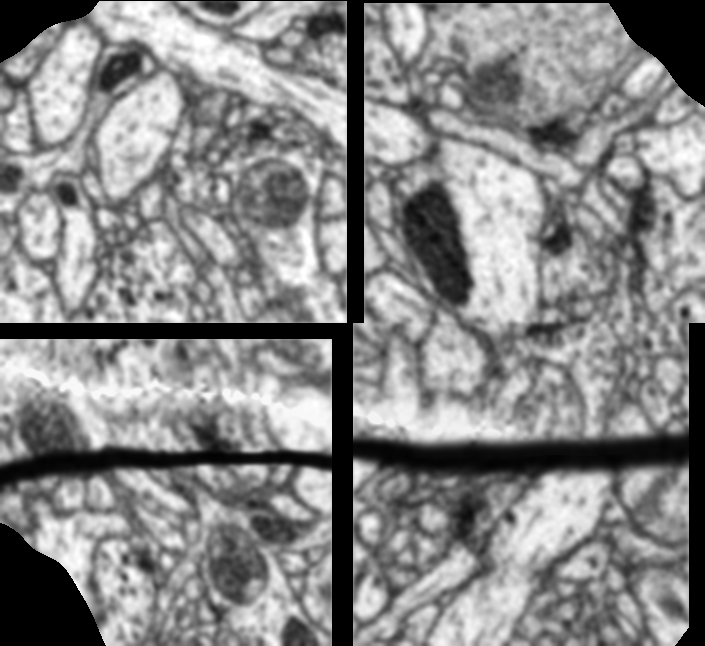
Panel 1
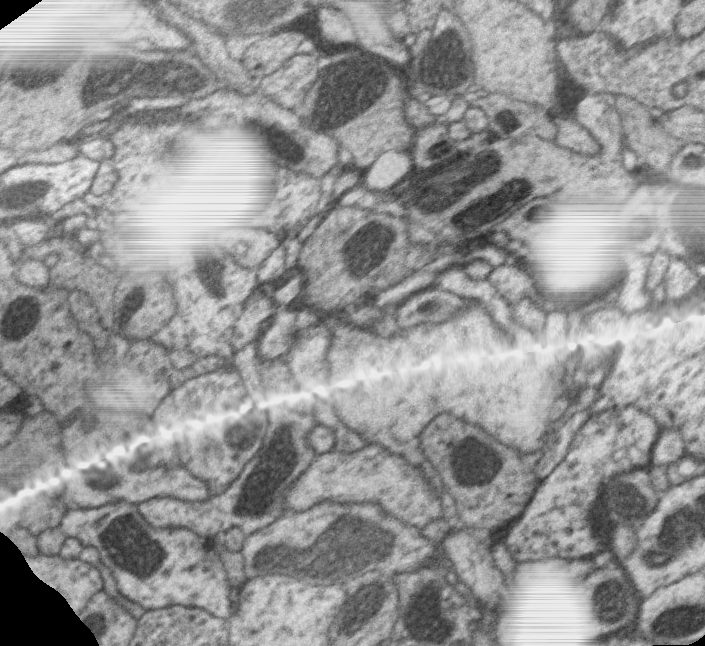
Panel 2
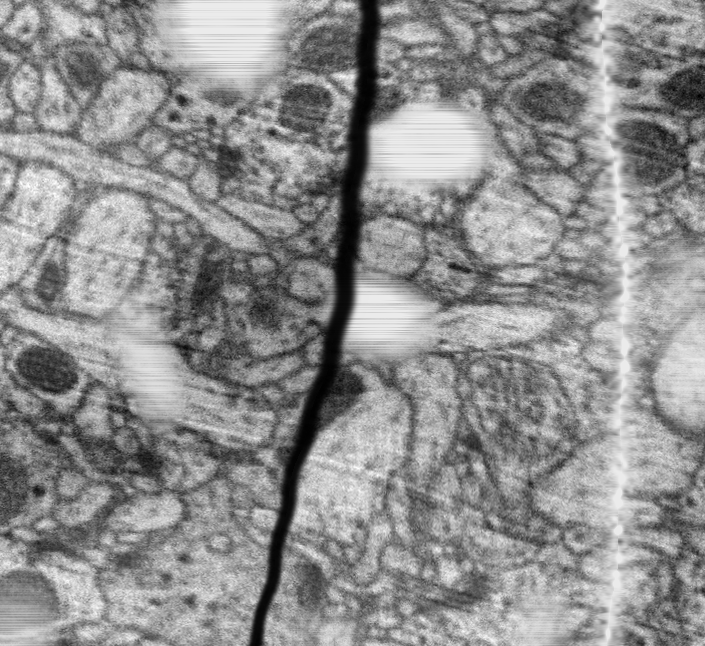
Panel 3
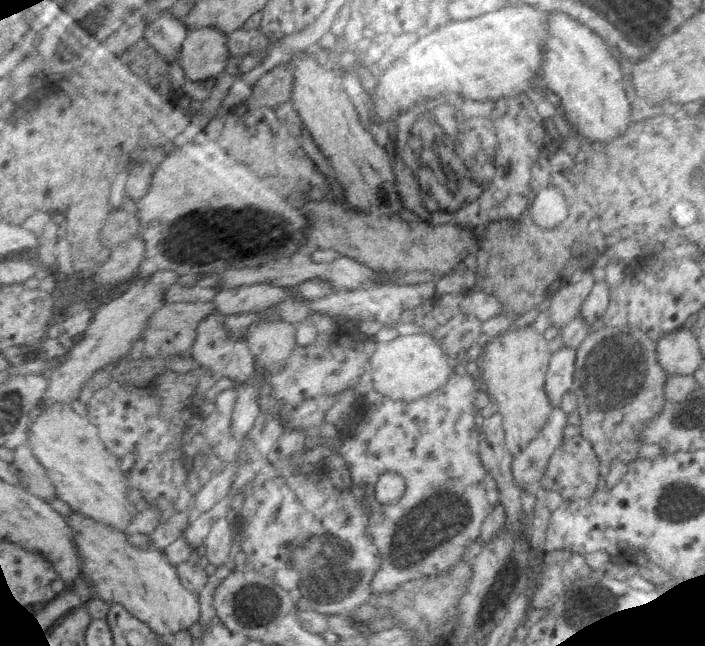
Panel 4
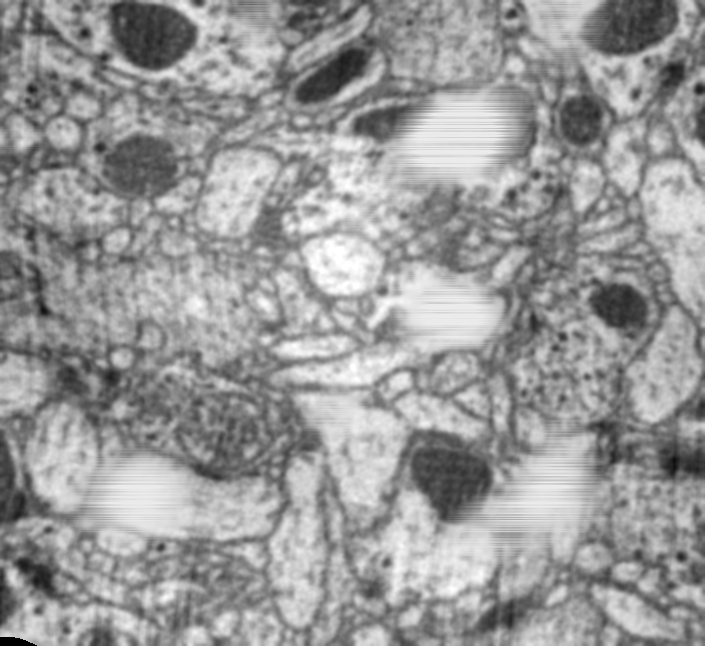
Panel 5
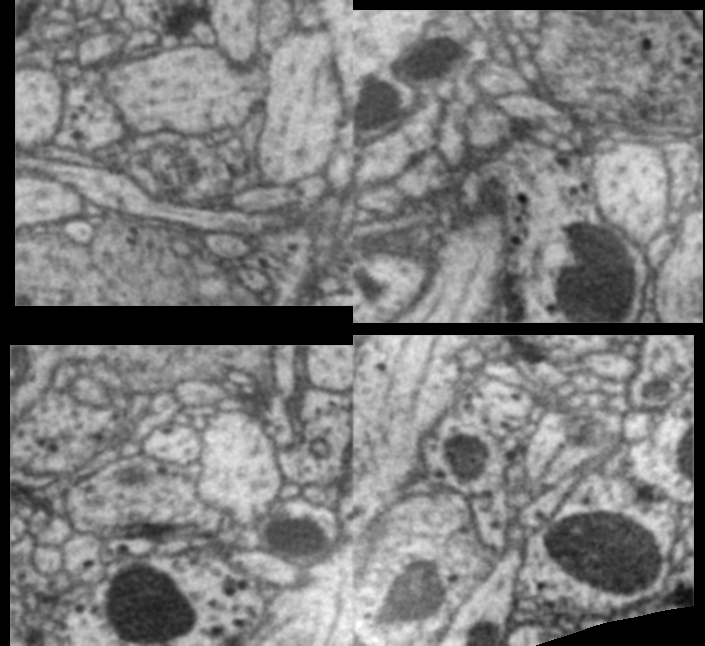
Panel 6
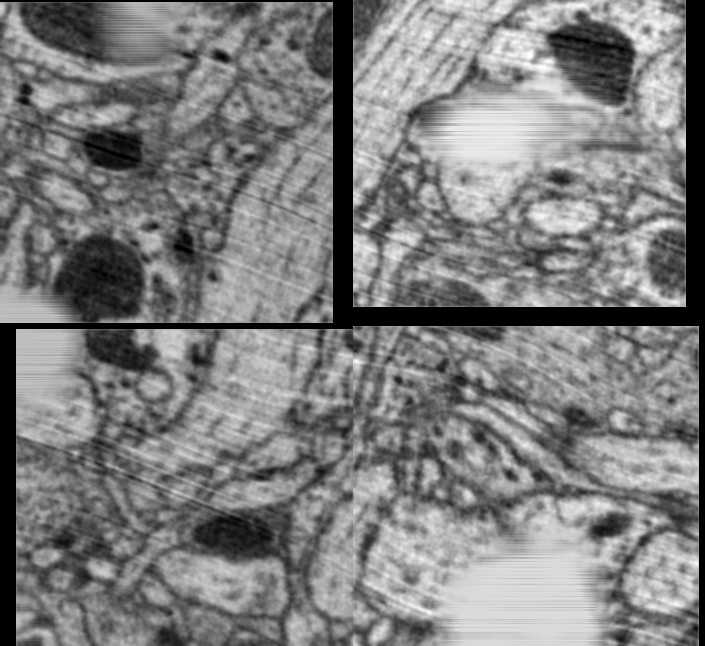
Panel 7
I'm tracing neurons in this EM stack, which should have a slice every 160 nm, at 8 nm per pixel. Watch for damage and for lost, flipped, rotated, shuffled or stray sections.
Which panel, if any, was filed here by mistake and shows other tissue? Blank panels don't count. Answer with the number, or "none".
2

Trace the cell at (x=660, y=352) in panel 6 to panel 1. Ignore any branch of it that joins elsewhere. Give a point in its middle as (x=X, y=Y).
(x=40, y=221)

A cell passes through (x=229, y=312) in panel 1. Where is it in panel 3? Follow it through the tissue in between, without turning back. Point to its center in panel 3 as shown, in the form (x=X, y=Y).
(x=272, y=222)

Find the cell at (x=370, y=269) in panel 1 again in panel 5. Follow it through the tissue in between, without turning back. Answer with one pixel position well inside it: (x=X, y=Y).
(x=474, y=398)

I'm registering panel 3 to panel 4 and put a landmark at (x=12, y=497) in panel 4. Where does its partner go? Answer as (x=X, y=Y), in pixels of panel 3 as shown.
(x=6, y=277)

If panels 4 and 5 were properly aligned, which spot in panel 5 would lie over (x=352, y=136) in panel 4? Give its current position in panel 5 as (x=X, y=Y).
(x=290, y=499)

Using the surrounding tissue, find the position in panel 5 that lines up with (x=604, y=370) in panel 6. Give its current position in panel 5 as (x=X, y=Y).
(x=628, y=225)

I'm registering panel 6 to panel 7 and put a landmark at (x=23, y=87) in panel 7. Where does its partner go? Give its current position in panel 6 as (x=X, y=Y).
(x=667, y=472)

